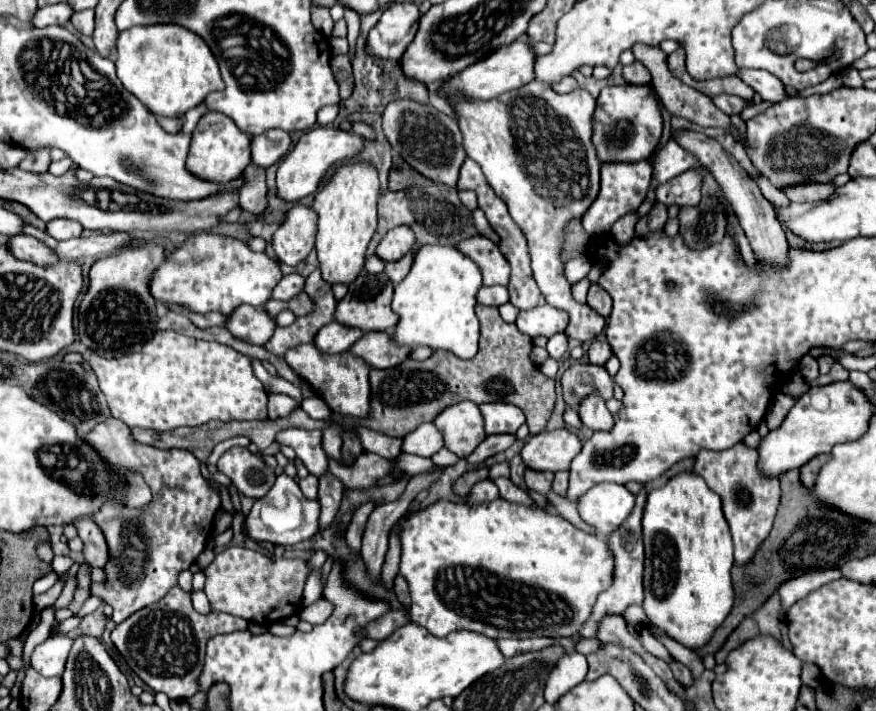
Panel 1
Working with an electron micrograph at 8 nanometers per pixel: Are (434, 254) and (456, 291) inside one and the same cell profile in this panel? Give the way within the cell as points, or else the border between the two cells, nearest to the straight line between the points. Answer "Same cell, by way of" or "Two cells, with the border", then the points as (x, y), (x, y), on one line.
Same cell, by way of (446, 273)

